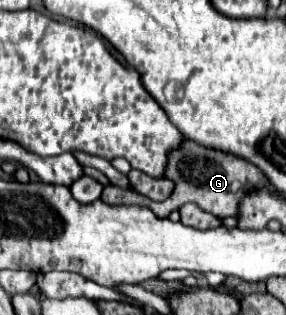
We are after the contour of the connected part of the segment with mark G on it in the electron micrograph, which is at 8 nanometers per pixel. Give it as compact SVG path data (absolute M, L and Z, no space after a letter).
M186 140L184 148L180 148L180 152L172 152L172 164L168 164L168 178L174 180L176 186L174 186L172 196L166 198L164 202L150 204L150 198L140 196L134 190L124 190L124 188L118 188L118 186L112 186L112 184L104 188L102 200L106 204L138 204L138 206L146 206L160 218L166 218L172 210L178 210L186 202L194 202L202 210L206 210L206 212L210 212L210 214L214 214L218 218L224 218L224 216L236 216L238 202L240 202L240 196L244 192L250 192L252 188L268 184L264 174L256 166L248 164L246 160L240 160L236 156L228 156L224 152L212 152L208 148L200 148L192 140Z

